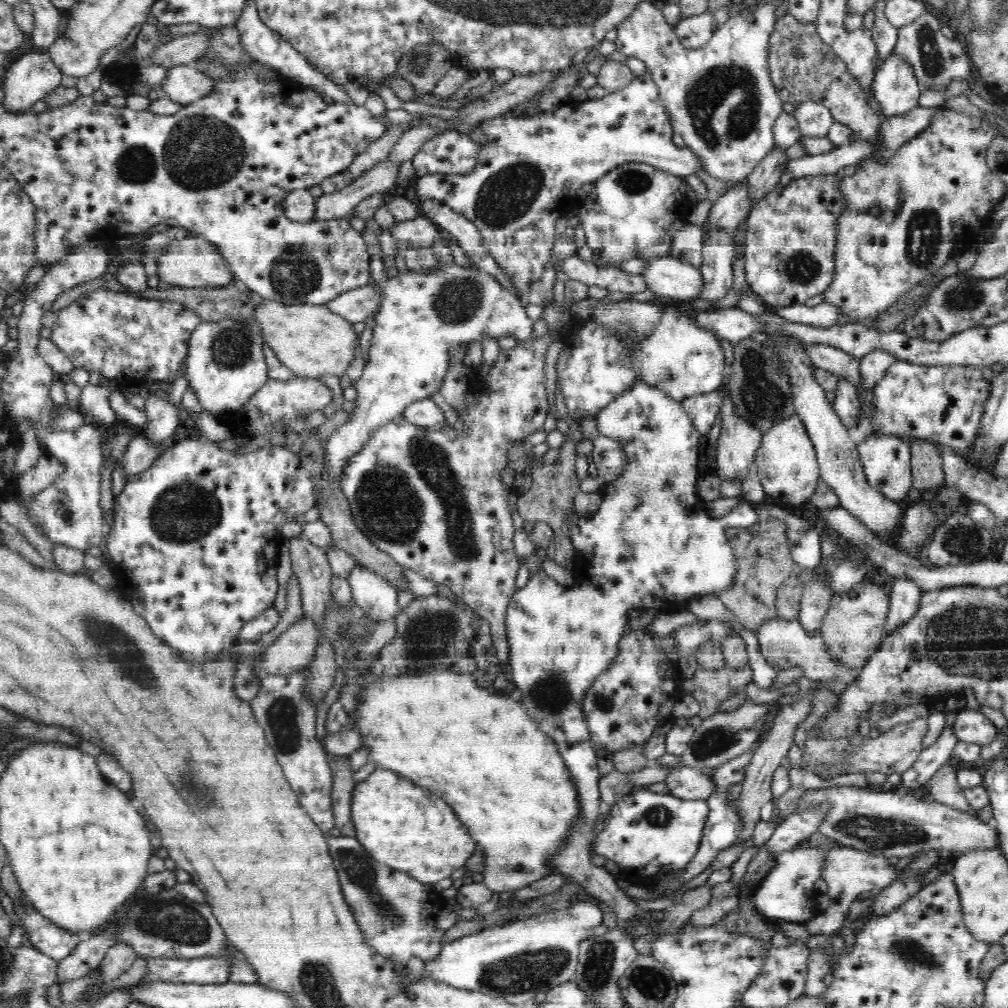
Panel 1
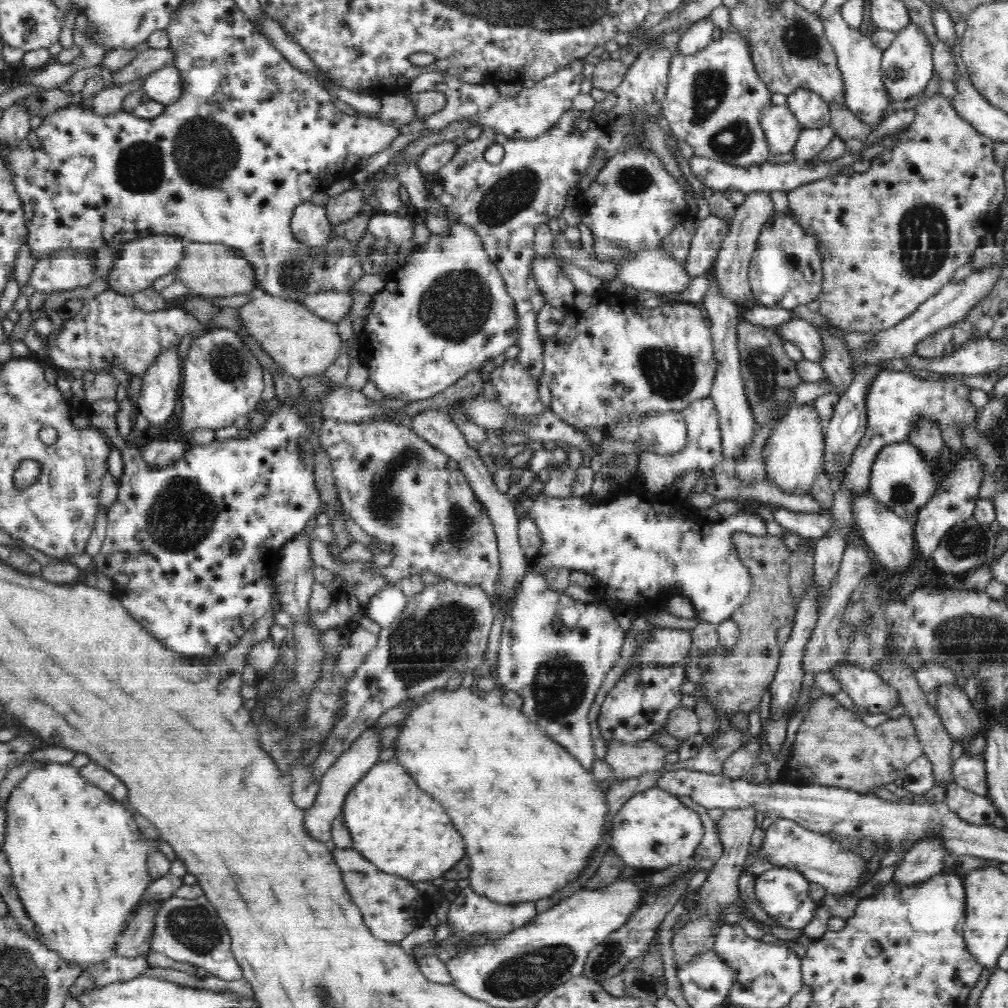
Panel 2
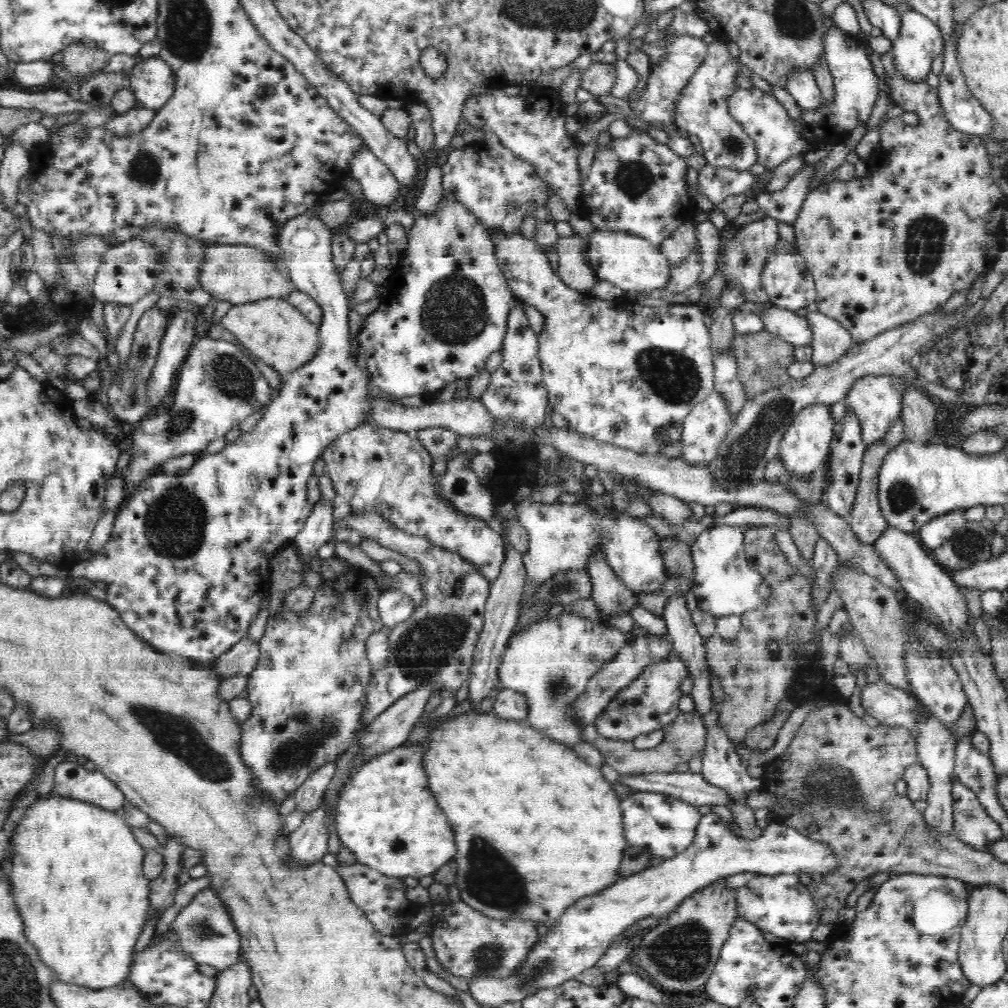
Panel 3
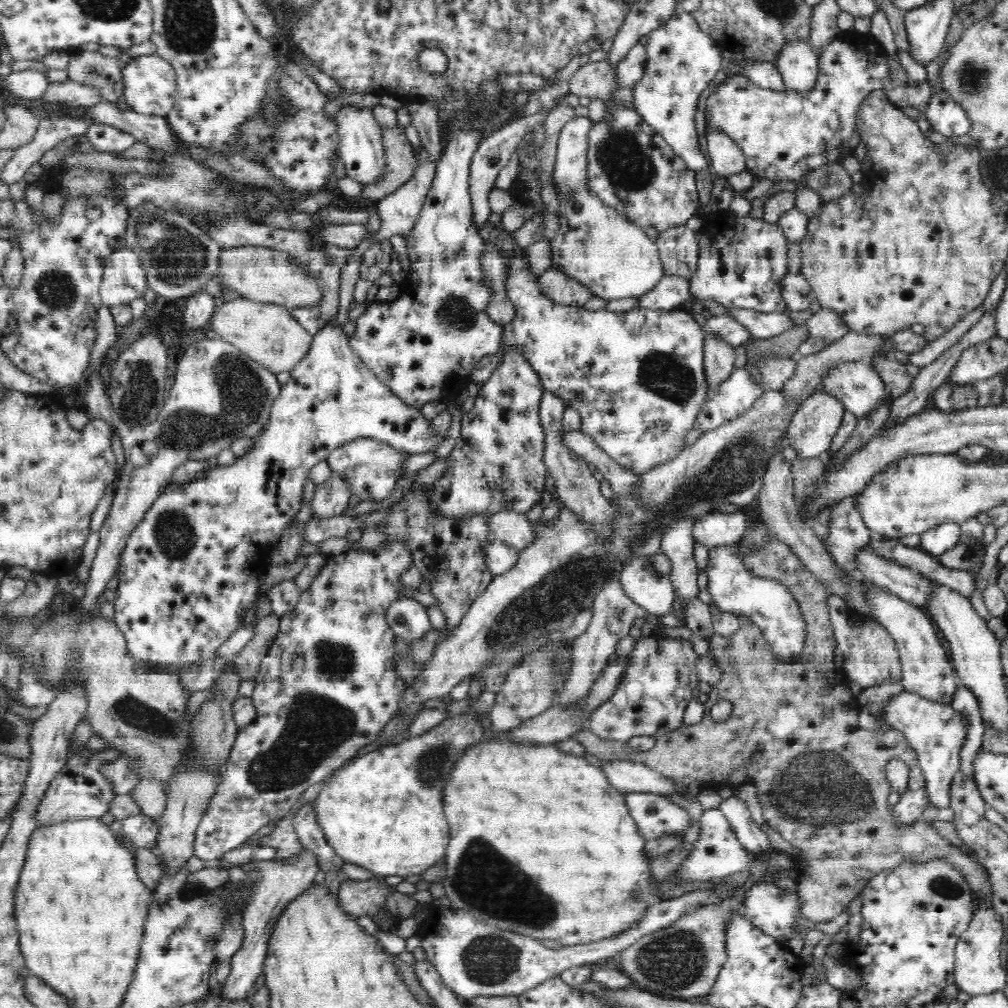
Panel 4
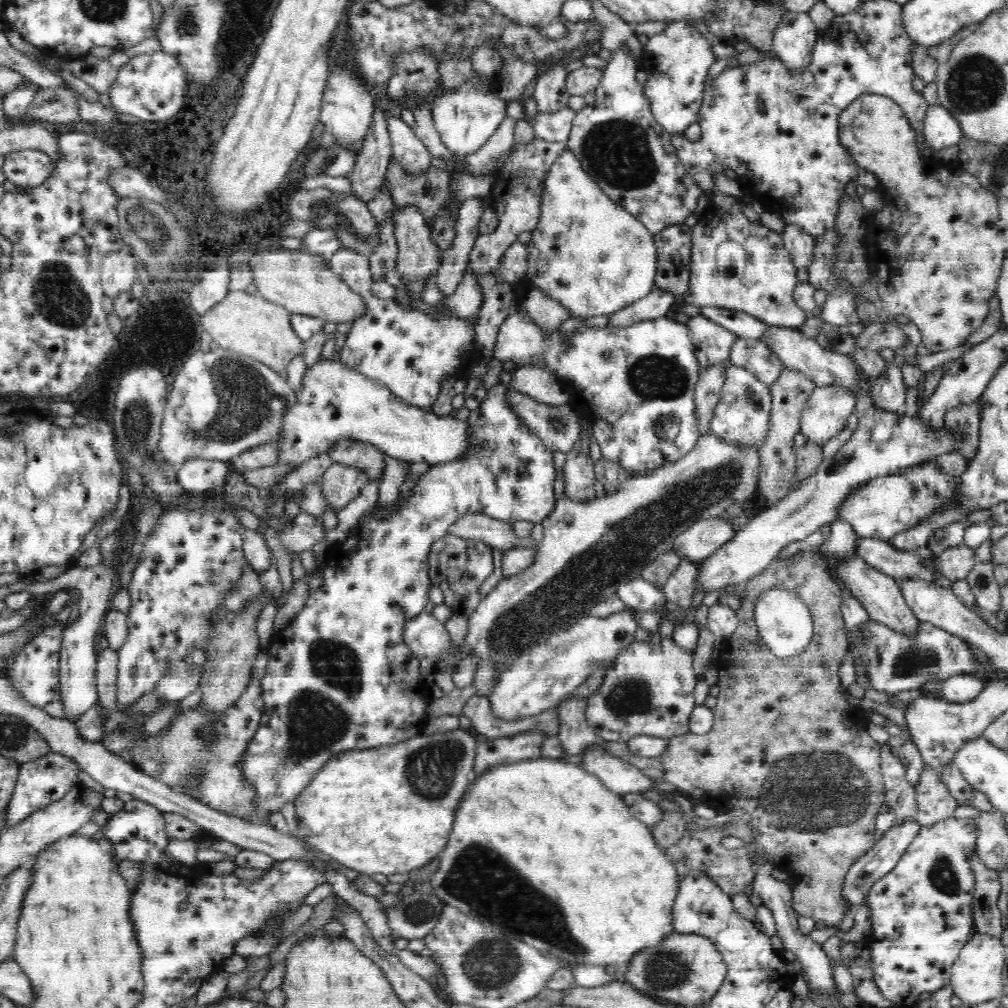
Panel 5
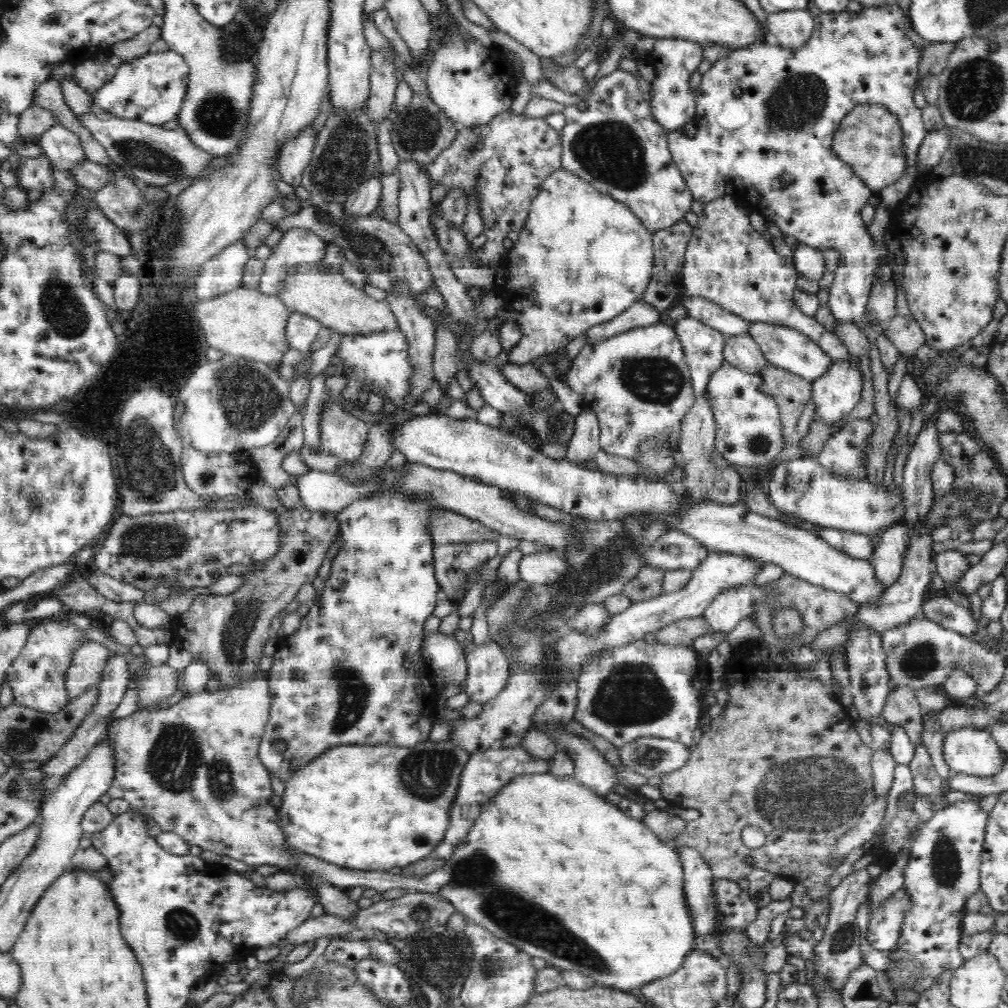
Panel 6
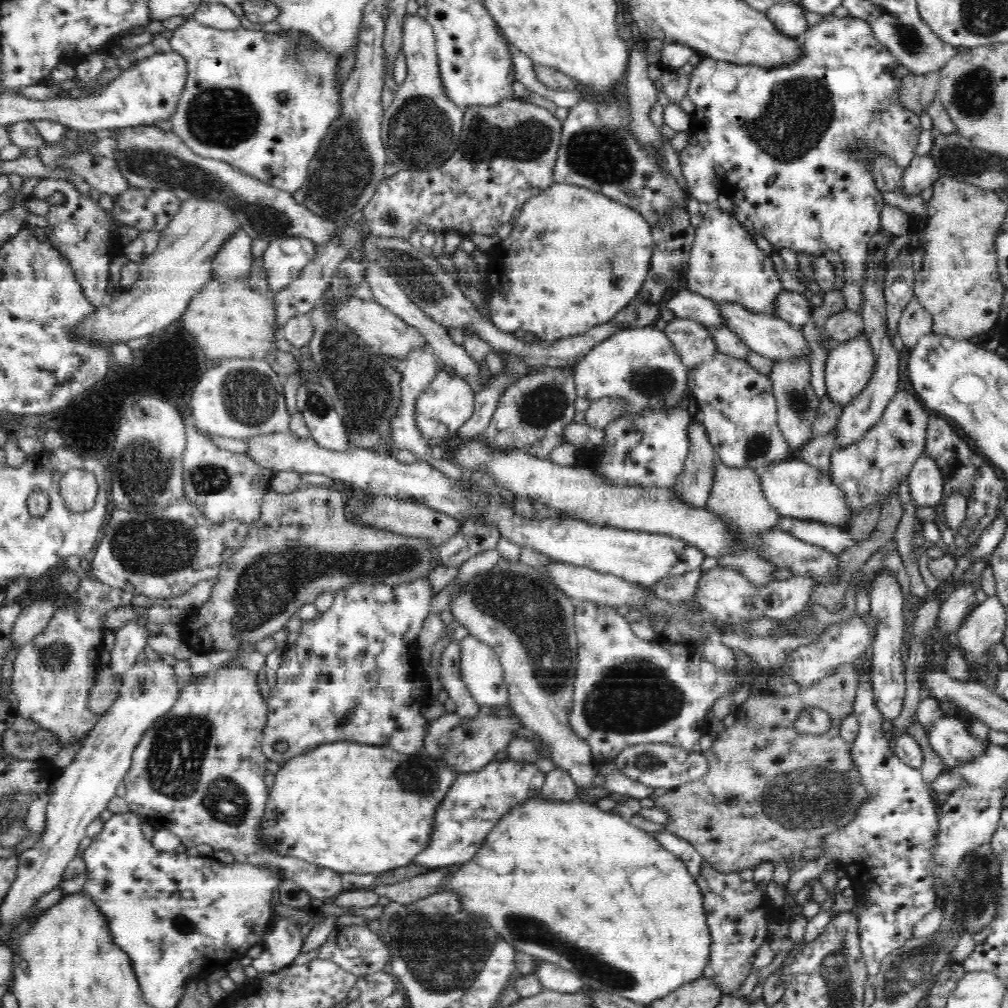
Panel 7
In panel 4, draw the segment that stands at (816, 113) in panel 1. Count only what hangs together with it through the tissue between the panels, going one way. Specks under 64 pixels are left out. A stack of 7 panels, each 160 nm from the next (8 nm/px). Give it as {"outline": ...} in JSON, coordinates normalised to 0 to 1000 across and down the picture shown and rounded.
{"outline":[[[802,39],[780,42],[771,59],[770,66],[782,90],[804,90],[810,86],[813,58]]]}

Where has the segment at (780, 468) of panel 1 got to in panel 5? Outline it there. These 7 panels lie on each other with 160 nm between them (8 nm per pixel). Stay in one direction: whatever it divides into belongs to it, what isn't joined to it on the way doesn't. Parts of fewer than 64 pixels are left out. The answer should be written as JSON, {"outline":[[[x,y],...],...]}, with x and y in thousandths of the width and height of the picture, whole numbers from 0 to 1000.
{"outline":[[[812,383],[805,388],[804,395],[800,398],[794,414],[793,429],[800,438],[815,443],[823,435],[827,435],[837,423],[841,414],[848,409],[850,392],[837,383]]]}

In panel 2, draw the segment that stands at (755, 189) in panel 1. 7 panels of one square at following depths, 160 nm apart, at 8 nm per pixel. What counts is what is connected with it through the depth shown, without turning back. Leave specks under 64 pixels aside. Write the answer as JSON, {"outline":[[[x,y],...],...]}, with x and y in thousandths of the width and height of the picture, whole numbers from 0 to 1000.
{"outline":[[[746,190],[746,192],[739,193],[740,198],[727,206],[723,231],[716,240],[715,247],[708,262],[708,272],[712,275],[712,283],[714,283],[716,291],[720,295],[724,295],[730,302],[736,302],[734,298],[746,296],[742,276],[744,257],[746,251],[751,247],[751,238],[754,230],[756,230],[757,222],[761,214],[764,214],[766,209],[768,209],[768,200],[766,200],[765,192],[761,192],[760,190]]]}

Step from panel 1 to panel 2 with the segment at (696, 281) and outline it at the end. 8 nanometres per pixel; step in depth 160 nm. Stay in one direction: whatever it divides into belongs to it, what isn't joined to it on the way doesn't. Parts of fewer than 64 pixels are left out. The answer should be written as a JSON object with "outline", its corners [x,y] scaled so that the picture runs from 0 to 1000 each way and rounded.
{"outline":[[[657,245],[643,250],[629,250],[627,258],[613,262],[613,277],[624,288],[639,286],[650,293],[678,290],[686,283],[679,263],[657,252]]]}

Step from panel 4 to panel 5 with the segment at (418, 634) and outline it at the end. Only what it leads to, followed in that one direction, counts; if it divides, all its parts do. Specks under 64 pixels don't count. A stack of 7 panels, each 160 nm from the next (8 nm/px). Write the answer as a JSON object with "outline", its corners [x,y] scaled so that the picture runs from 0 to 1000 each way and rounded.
{"outline":[[[423,605],[416,608],[411,615],[403,617],[400,634],[411,650],[431,655],[435,653],[435,656],[443,643],[448,643],[444,624]]]}

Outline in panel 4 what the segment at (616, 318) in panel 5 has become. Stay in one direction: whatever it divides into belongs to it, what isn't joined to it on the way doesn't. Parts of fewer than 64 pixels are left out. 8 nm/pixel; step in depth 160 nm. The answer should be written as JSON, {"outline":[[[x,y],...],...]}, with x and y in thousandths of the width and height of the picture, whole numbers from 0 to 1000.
{"outline":[[[660,272],[651,284],[634,294],[629,307],[667,308],[685,296],[685,278],[675,273]]]}

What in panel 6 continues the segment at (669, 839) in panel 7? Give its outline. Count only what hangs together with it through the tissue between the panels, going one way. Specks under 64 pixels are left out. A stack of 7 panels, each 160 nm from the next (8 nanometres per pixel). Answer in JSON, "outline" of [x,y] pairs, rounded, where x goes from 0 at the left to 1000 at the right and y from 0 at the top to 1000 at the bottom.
{"outline":[[[673,841],[678,857],[678,884],[686,911],[688,911],[689,929],[706,927],[712,919],[710,894],[706,894],[706,862],[688,841]]]}

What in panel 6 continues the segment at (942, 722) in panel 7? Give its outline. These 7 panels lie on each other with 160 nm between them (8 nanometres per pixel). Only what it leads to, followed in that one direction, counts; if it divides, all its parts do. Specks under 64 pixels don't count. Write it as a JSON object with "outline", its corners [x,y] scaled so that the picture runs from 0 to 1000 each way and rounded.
{"outline":[[[956,720],[942,724],[938,729],[935,745],[944,767],[984,770],[997,758],[992,751],[992,741],[980,722]]]}

